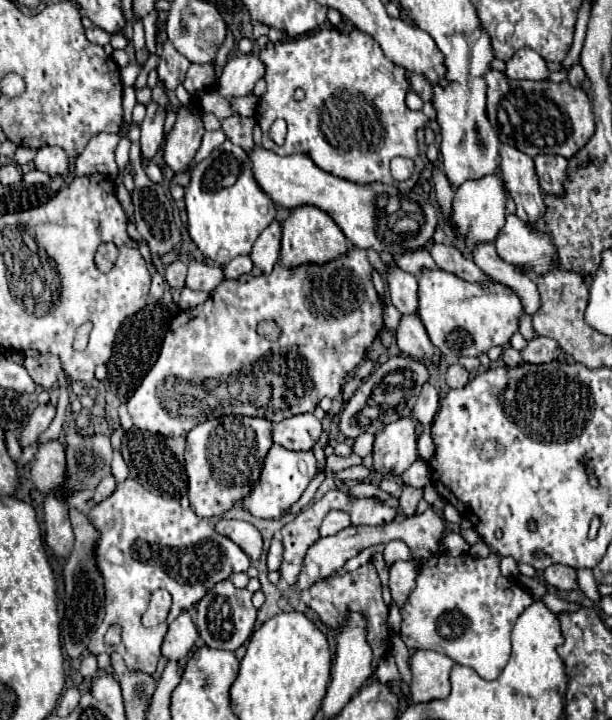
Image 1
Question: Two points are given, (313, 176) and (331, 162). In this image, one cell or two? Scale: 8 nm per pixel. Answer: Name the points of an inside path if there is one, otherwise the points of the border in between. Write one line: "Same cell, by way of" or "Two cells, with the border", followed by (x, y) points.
Two cells, with the border (262, 146), (281, 155), (290, 155), (291, 153), (309, 155), (317, 167), (349, 181), (360, 184), (376, 182), (396, 184), (401, 191), (406, 191)

